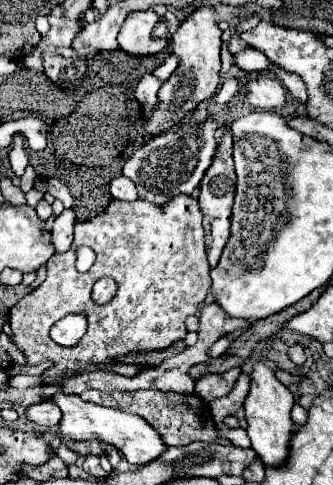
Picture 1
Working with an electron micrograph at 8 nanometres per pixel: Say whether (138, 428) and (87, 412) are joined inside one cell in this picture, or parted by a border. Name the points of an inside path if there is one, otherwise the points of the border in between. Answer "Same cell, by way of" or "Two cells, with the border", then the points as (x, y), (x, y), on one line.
Same cell, by way of (113, 417)

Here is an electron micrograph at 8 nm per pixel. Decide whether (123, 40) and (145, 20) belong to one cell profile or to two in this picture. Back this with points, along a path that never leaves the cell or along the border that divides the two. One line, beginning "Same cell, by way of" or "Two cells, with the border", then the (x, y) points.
Same cell, by way of (132, 25)

